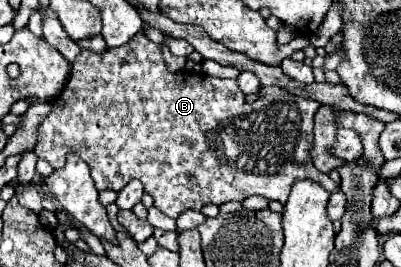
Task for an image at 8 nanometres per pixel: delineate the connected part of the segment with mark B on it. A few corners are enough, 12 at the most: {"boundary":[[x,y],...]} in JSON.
{"boundary":[[82,50],[34,154],[156,208],[316,178],[320,102]]}

